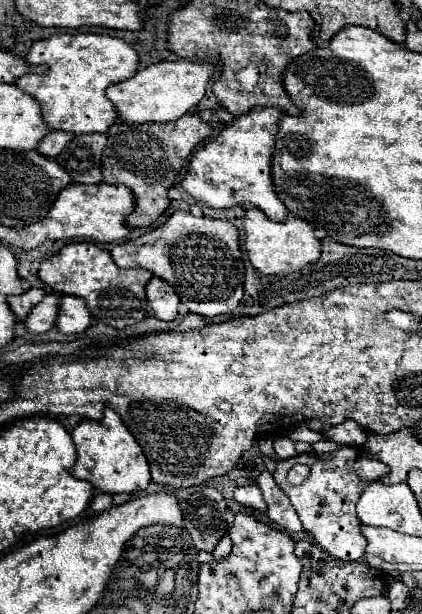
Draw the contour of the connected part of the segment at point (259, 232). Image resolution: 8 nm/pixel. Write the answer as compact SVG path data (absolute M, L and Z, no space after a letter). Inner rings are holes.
M252 207L244 213L242 225L244 225L244 233L246 233L244 247L248 251L250 263L256 271L260 271L264 275L290 273L290 271L302 269L304 265L308 265L320 257L320 239L314 237L312 225L300 217L288 215L284 221L272 221L258 207Z

